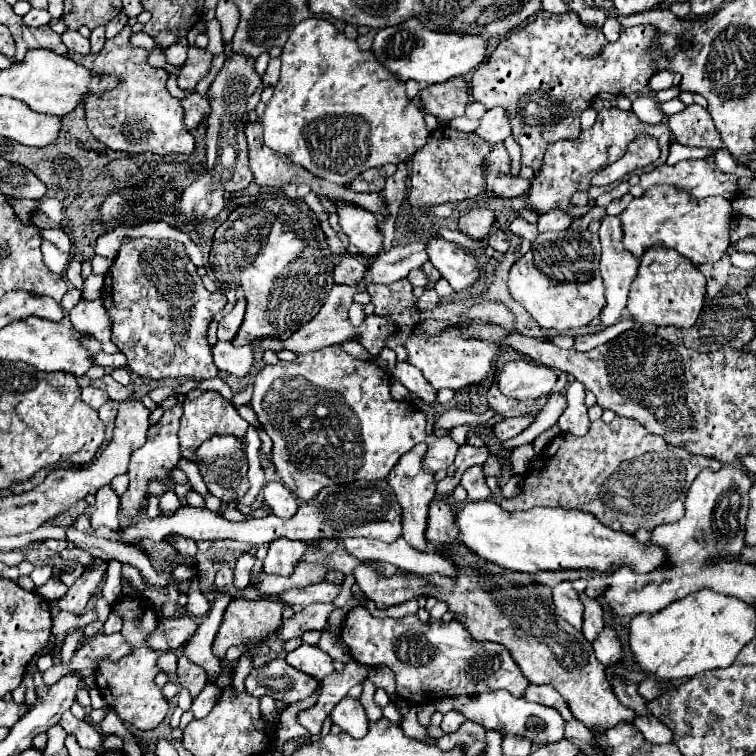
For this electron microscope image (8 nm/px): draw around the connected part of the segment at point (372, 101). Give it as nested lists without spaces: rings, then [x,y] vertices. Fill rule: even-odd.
[[[307,18],[299,22],[281,54],[281,78],[275,86],[273,98],[267,102],[265,114],[259,118],[263,124],[263,142],[277,154],[287,156],[291,162],[301,164],[311,174],[333,182],[349,184],[361,172],[385,166],[409,162],[409,158],[427,142],[423,112],[407,98],[405,86],[391,78],[389,70],[373,58],[373,52],[359,50],[355,40],[345,38],[331,22],[321,18]],[[311,122],[311,150],[307,138],[307,126]]]

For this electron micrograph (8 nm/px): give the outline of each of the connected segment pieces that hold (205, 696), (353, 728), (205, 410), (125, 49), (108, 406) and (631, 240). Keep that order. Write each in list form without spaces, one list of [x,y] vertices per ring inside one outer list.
[[[209,682],[209,684],[203,688],[203,692],[193,700],[193,708],[191,708],[197,720],[199,720],[199,718],[205,718],[205,716],[213,710],[213,706],[215,706],[219,694],[221,694],[221,688],[219,688],[215,682]]]
[[[345,696],[331,712],[331,718],[335,724],[339,724],[345,732],[349,732],[353,738],[363,738],[367,734],[369,720],[365,716],[365,710],[359,702],[359,698]]]
[[[193,388],[187,396],[185,396],[185,404],[183,404],[183,416],[181,416],[181,428],[179,428],[179,442],[181,442],[181,456],[197,462],[195,460],[195,448],[209,440],[213,434],[233,434],[235,438],[243,440],[247,434],[249,424],[239,416],[239,412],[235,410],[235,406],[231,406],[231,402],[227,402],[219,392],[215,390],[201,390],[201,388]]]
[[[125,26],[115,38],[105,42],[105,48],[97,54],[93,72],[115,74],[121,78],[117,90],[109,90],[103,96],[87,96],[85,112],[87,124],[93,136],[111,150],[131,154],[193,154],[195,138],[183,124],[183,108],[179,98],[173,98],[167,90],[169,74],[163,68],[153,68],[147,58],[149,52],[133,46],[129,40],[133,28]]]
[[[105,402],[101,408],[99,408],[99,418],[103,420],[105,428],[107,428],[107,440],[113,438],[113,426],[115,426],[115,416],[117,416],[117,406],[119,402]]]
[[[651,186],[641,198],[633,198],[631,204],[625,208],[625,212],[621,214],[621,222],[623,222],[623,244],[627,246],[627,250],[641,258],[643,252],[649,248],[649,246],[655,246],[655,244],[663,244],[667,248],[673,248],[677,250],[679,254],[687,256],[695,266],[701,266],[701,264],[709,264],[709,262],[717,262],[725,250],[729,248],[729,222],[733,218],[733,208],[731,208],[731,202],[721,198],[721,196],[711,196],[711,198],[703,198],[703,200],[697,200],[689,194],[685,194],[685,190],[677,190],[673,186]]]

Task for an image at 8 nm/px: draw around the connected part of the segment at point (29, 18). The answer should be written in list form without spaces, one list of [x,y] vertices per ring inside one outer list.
[[[33,8],[29,14],[23,16],[23,22],[25,22],[27,26],[31,26],[31,28],[45,26],[45,24],[49,24],[49,20],[51,20],[51,14],[49,14],[47,10],[35,10],[35,8]]]

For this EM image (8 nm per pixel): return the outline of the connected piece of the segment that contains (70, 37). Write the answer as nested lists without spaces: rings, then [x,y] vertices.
[[[67,30],[63,36],[63,42],[65,42],[65,46],[71,50],[71,52],[77,52],[77,54],[89,54],[89,40],[87,38],[83,38],[77,30]]]

